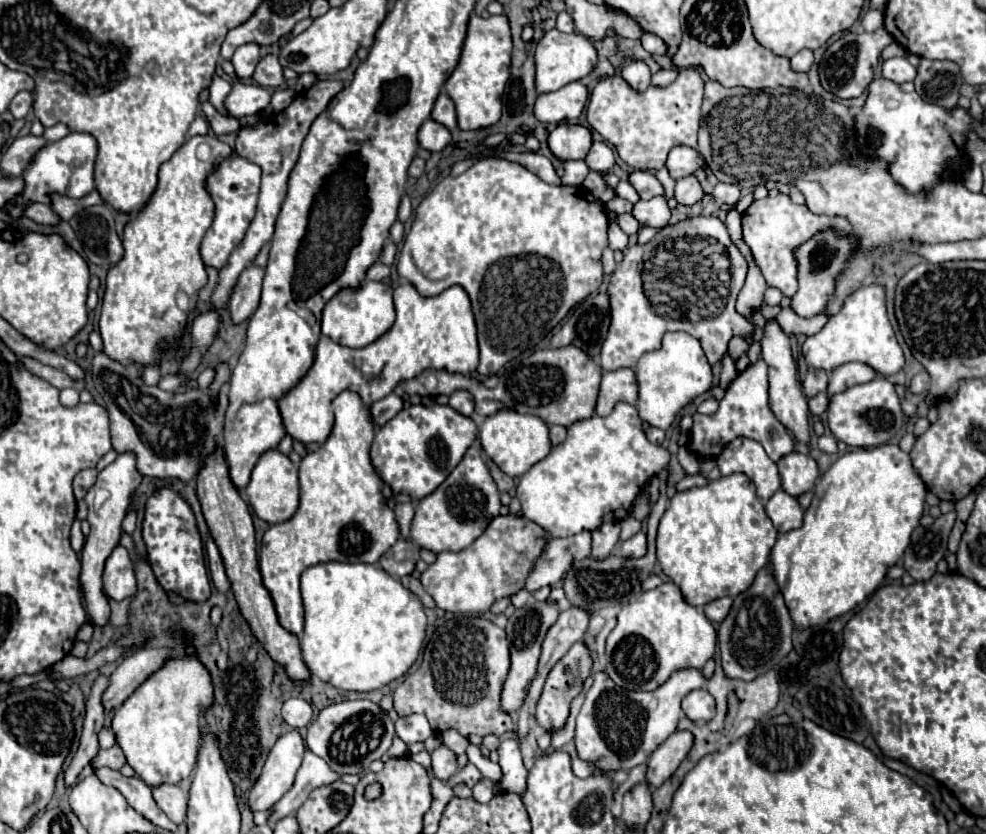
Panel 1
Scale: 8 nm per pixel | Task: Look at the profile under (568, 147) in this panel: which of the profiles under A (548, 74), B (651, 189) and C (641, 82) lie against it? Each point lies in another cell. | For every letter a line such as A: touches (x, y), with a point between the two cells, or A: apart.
A: apart
B: apart
C: apart

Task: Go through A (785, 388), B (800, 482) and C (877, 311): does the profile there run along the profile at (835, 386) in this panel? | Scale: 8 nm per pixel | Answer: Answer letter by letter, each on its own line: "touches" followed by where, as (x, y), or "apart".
A: apart
B: apart
C: touches (858, 362)

